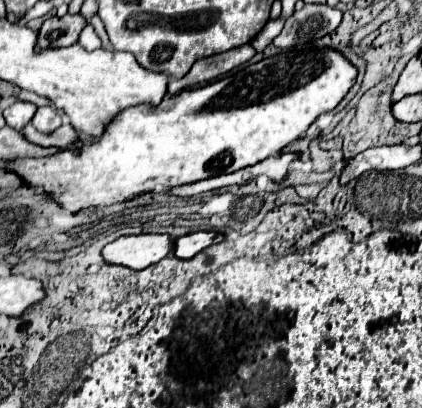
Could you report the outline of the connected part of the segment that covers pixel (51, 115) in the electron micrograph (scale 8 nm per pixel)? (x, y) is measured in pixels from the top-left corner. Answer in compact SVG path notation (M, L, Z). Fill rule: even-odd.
M40 106L32 118L32 126L38 130L38 132L44 132L44 134L50 134L54 132L56 128L62 126L62 116L52 108L52 106Z

